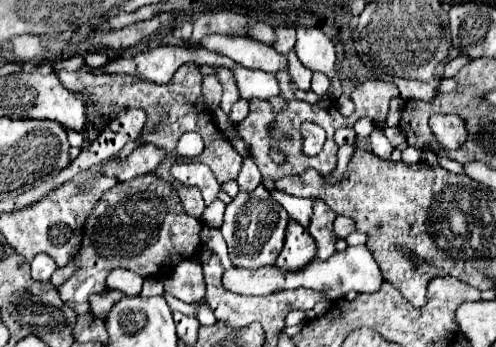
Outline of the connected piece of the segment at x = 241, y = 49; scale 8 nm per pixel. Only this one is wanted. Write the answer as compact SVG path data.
M210 35L202 41L202 47L222 53L242 67L262 69L262 71L270 71L270 73L288 69L288 55L282 55L276 49L268 47L266 43L254 41L250 37Z

